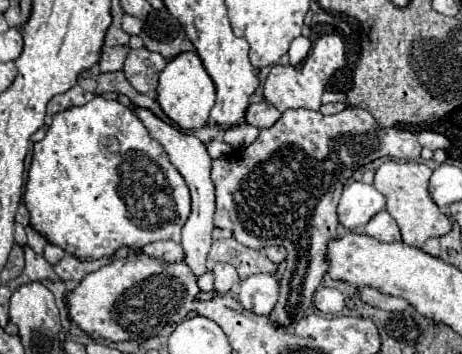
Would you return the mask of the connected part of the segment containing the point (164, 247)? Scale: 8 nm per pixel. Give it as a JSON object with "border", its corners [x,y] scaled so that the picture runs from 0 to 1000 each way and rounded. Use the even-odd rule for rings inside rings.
{"border":[[[329,684],[329,689],[312,695],[307,712],[320,723],[333,723],[333,729],[346,729],[355,740],[381,740],[381,734],[398,729],[398,706],[385,684]]]}

